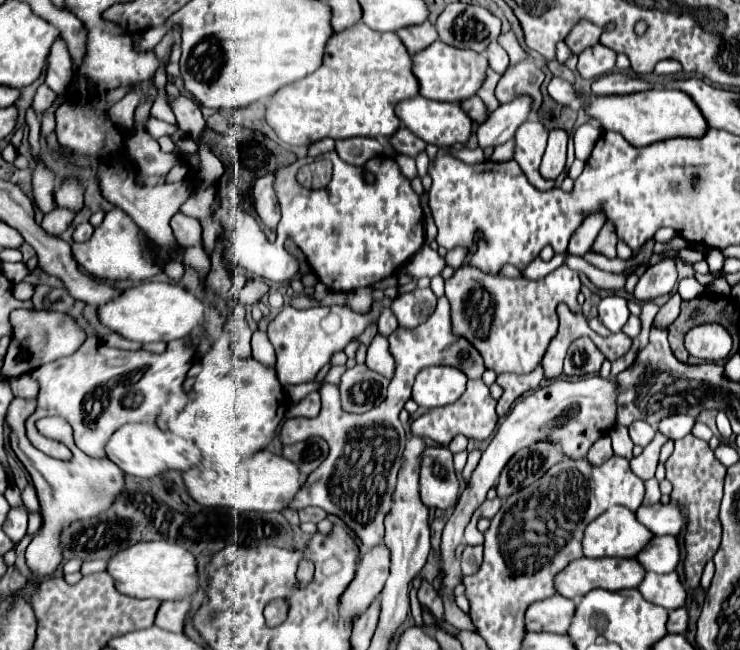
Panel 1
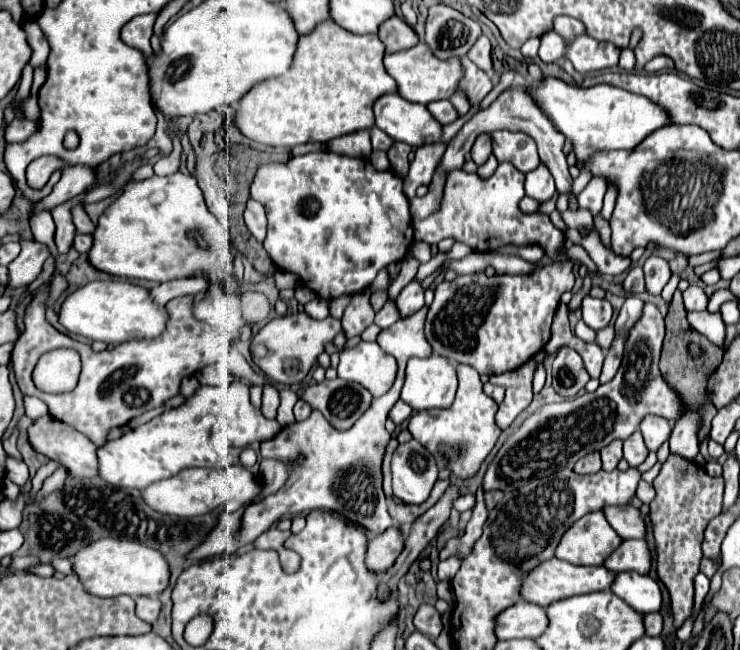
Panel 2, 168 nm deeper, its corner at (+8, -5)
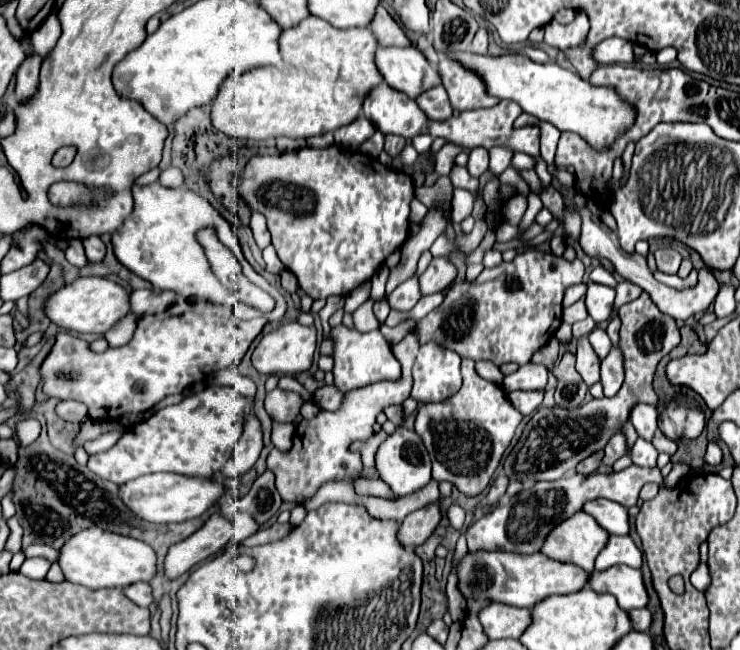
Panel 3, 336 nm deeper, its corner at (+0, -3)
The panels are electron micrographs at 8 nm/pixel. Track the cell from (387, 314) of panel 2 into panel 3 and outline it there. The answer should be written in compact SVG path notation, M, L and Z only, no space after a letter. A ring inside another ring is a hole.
M411 277L407 279L405 283L401 283L389 297L389 307L395 309L395 311L411 311L413 305L421 299L421 293L419 293L419 285L417 285L417 277Z

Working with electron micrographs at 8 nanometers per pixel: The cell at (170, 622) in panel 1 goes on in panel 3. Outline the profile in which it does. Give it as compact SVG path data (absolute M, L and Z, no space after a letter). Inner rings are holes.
M133 583L133 585L125 587L123 593L125 593L133 603L137 603L139 607L151 607L151 603L153 603L151 585L147 585L147 583Z

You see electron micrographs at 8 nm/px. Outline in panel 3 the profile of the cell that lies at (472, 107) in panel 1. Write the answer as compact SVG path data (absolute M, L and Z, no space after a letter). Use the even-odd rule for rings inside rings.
M433 87L417 97L419 107L425 111L425 115L433 121L443 121L453 115L453 107L447 99L447 91L443 87Z

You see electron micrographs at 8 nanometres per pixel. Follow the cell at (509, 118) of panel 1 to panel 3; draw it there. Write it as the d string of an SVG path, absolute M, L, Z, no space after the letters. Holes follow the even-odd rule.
M475 147L469 153L469 163L467 169L473 177L479 177L485 169L489 167L489 151L485 147Z

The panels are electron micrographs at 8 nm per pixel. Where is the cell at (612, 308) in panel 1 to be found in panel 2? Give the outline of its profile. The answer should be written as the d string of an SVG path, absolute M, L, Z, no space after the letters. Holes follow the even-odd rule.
M587 295L587 297L583 299L581 311L583 311L583 321L585 321L591 329L595 329L595 331L607 327L609 321L611 321L611 317L613 317L613 307L611 307L611 303L609 303L607 299L595 299L595 297L591 297L591 295Z

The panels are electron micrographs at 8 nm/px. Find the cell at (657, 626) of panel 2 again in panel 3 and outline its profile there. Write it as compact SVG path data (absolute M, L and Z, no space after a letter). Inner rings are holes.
M633 609L629 615L631 615L633 627L635 627L637 631L649 631L649 629L651 629L653 615L651 615L649 609Z

